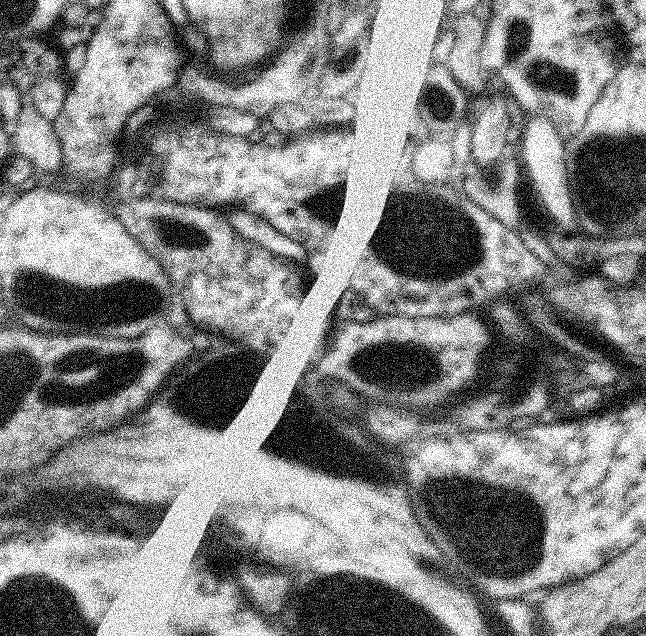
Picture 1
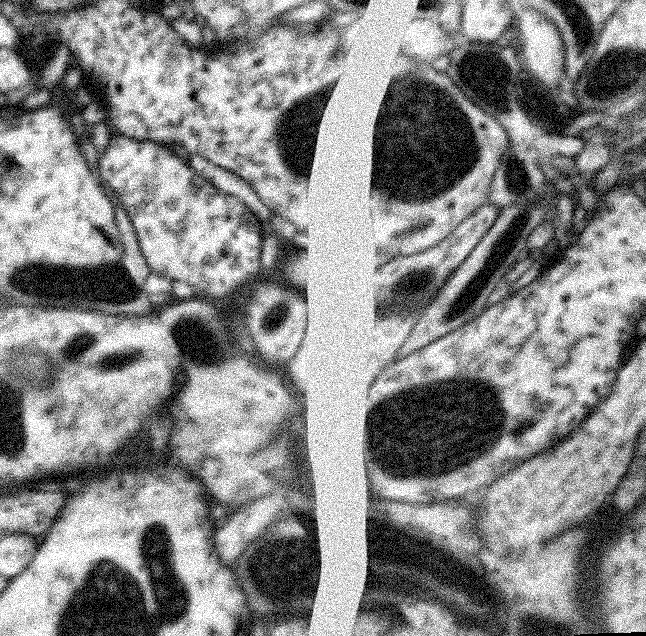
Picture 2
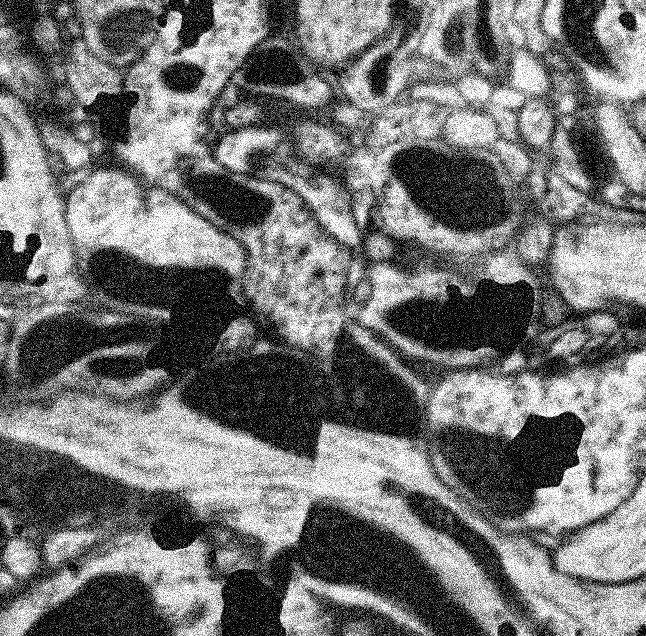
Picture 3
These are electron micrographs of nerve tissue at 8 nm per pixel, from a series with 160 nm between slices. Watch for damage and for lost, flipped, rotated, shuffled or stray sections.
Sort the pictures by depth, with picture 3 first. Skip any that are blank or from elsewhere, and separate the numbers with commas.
3, 1, 2

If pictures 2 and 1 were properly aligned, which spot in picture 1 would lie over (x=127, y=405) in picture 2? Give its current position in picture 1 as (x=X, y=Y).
(x=98, y=430)

